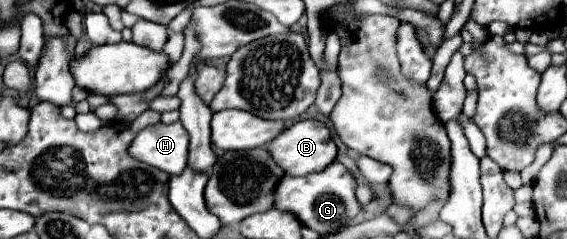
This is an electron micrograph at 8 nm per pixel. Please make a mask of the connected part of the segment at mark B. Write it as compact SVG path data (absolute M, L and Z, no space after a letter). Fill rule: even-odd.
M303 119L303 121L297 121L295 125L291 125L291 127L283 129L273 141L269 141L265 145L265 149L269 149L271 159L285 171L285 175L291 175L291 177L301 177L301 175L321 171L337 155L337 147L331 141L327 125L317 121L317 119Z

